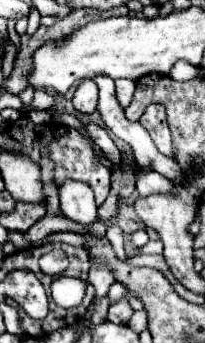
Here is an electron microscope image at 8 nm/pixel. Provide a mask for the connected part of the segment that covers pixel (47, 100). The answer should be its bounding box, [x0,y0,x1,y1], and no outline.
[33,90,55,110]

